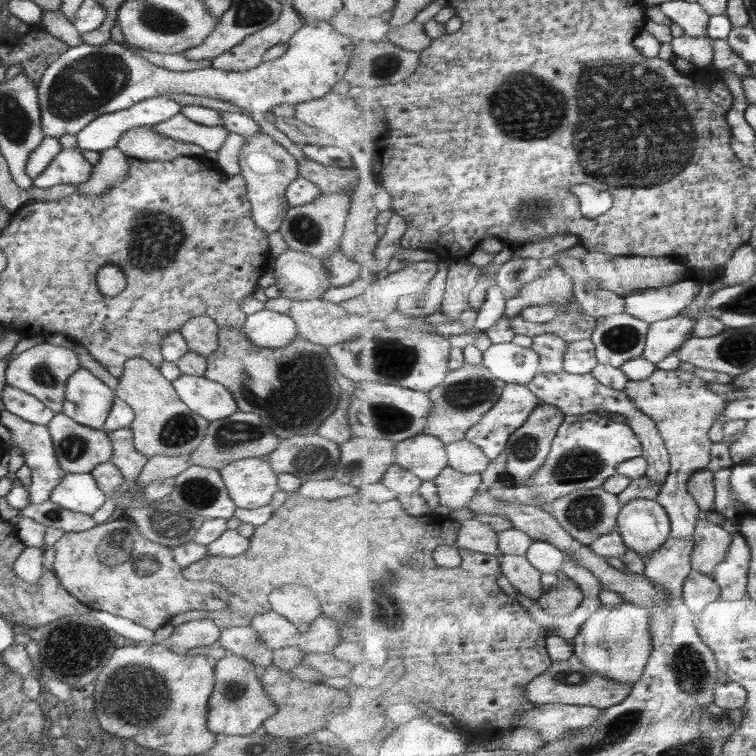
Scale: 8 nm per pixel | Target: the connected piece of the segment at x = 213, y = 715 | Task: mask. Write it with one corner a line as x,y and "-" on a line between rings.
226,654
215,667
216,683
208,700
207,728
217,735
246,736
252,734
270,717
277,714
278,705
268,697
261,680
256,677
255,665
234,654

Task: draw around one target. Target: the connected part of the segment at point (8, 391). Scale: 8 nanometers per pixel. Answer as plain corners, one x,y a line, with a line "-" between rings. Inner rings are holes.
7,384
4,387
1,399
8,412
12,412
28,422
47,427
55,415
54,411
46,407
46,404
42,403
40,399
12,385

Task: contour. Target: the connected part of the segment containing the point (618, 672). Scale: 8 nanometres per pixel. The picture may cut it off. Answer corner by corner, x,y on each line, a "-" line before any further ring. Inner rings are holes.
628,601
620,606
601,606
575,638
575,654
584,666
602,677
624,685
640,683
655,652
652,636
654,610
654,607
642,607

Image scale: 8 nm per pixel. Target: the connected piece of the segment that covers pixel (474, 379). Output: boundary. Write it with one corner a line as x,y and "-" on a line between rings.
466,363
450,371
447,379
430,392
434,410
432,419
422,434
437,436
447,445
466,439
468,431
500,402
507,386
508,382
494,376
484,363

